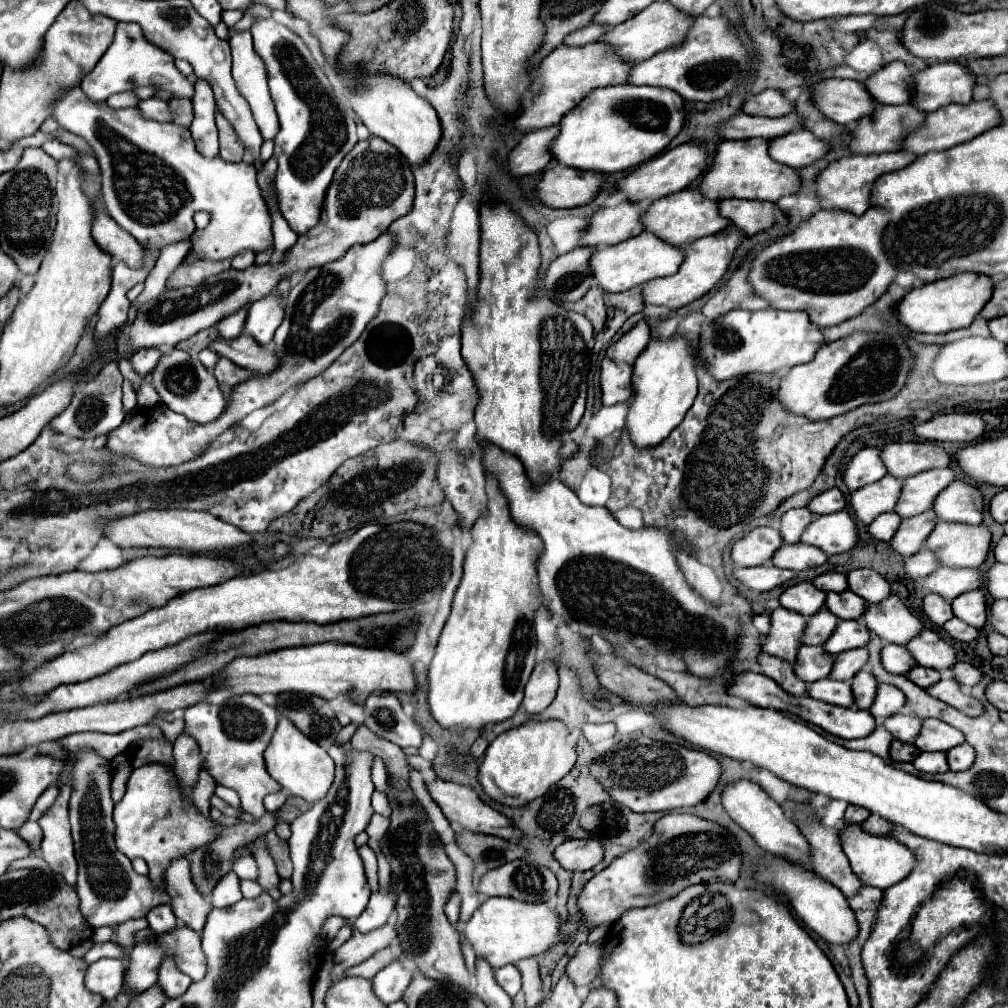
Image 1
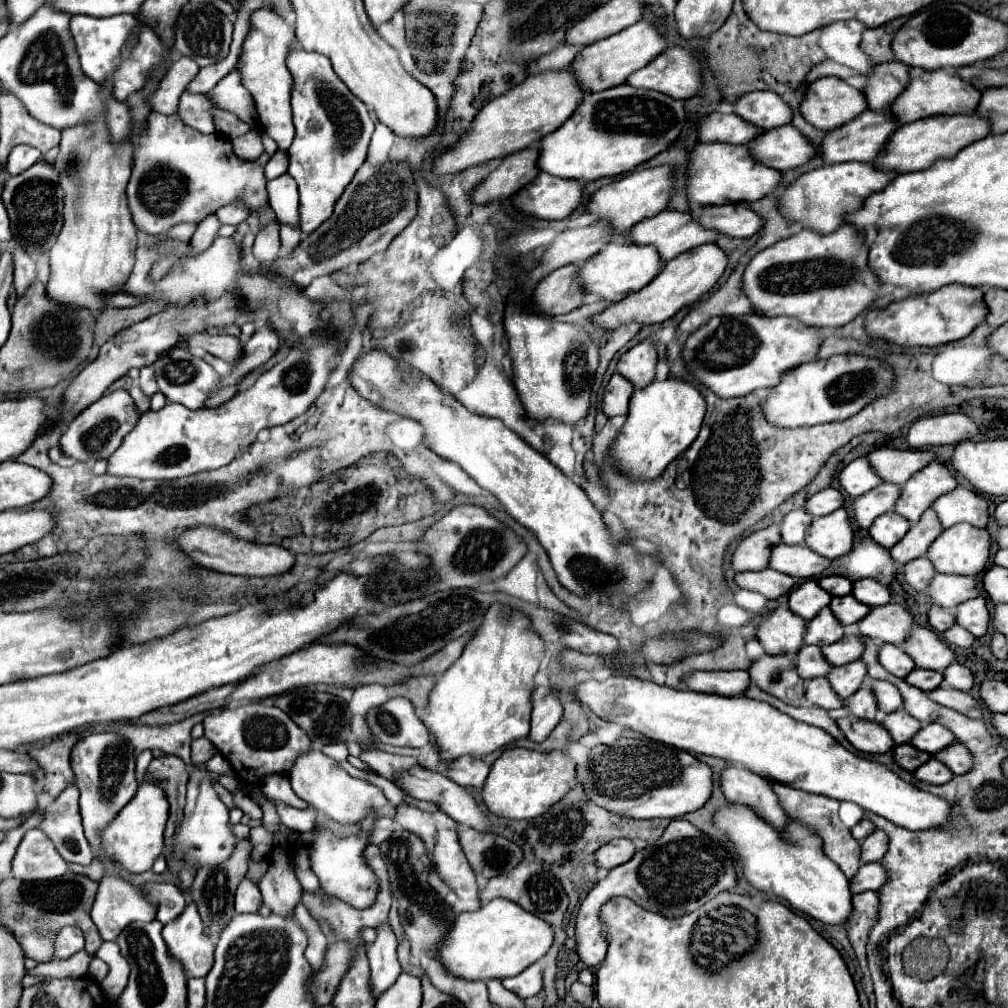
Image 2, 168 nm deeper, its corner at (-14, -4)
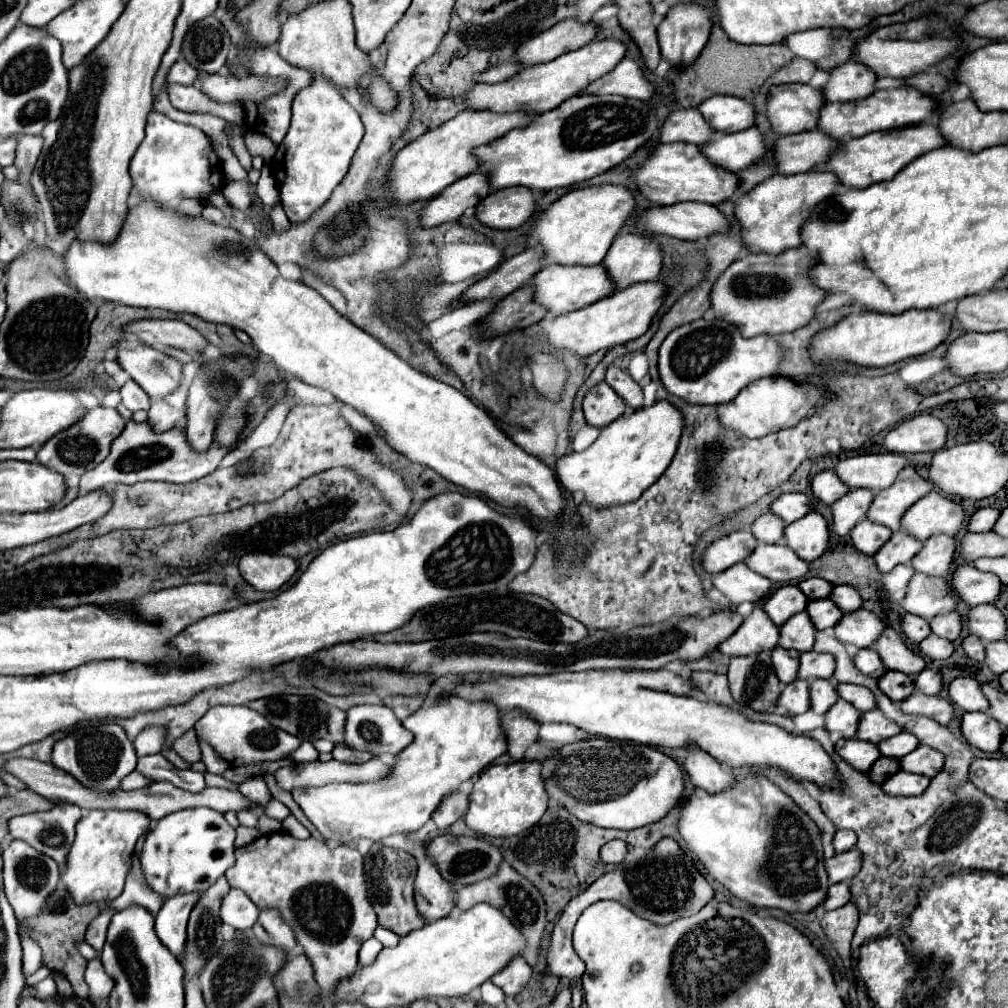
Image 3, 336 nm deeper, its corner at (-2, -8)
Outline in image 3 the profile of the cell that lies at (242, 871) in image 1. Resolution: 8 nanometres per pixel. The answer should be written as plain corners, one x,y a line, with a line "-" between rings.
201,740
201,752
203,752
203,762
207,766
207,772
223,774
229,768
229,764
205,740

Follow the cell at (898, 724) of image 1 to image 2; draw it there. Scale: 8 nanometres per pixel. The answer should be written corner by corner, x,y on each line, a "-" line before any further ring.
897,710
897,712
891,712
891,714
883,716
881,724
893,736
897,746
911,742
915,732
919,732
919,728
923,728
923,724
919,724
919,720
913,718
911,714
907,714
905,710

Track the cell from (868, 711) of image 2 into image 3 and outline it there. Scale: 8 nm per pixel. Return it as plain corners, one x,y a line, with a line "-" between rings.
837,700
835,706
831,706
829,712
825,714
825,730
847,740
855,738
859,716
861,712
851,708
851,704
845,704
845,700

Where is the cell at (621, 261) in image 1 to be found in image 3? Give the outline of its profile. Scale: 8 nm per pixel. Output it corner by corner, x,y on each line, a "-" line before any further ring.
561,264
543,266
531,280
531,286
535,290
533,300
537,304
541,304
547,312
553,312
557,316
597,302
597,300
609,296
611,288
613,288
611,278
607,276
603,266
561,266

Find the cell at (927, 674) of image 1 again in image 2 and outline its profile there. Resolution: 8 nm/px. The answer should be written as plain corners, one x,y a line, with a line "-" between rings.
913,670
907,678
905,678
911,686
923,690
923,692
931,692
933,688
939,688
939,684
943,682
943,674
935,672
935,670

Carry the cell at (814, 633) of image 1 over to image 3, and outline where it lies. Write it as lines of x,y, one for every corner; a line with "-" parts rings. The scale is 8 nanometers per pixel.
805,612
791,616
781,628
779,628
779,646
781,648
793,648
797,652
807,652
815,644
815,626
811,624
809,616

